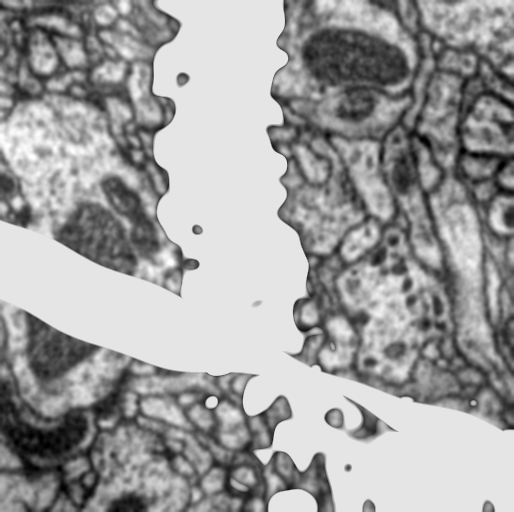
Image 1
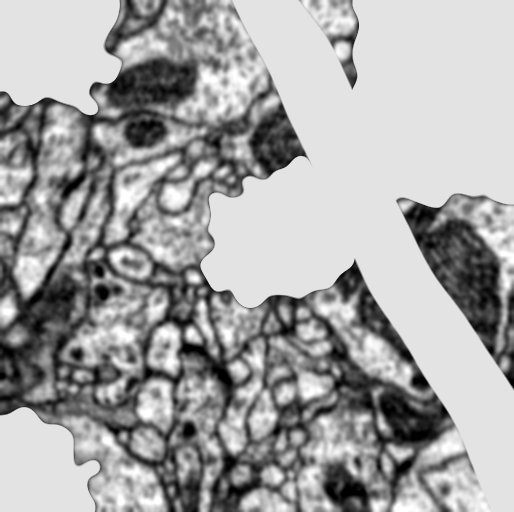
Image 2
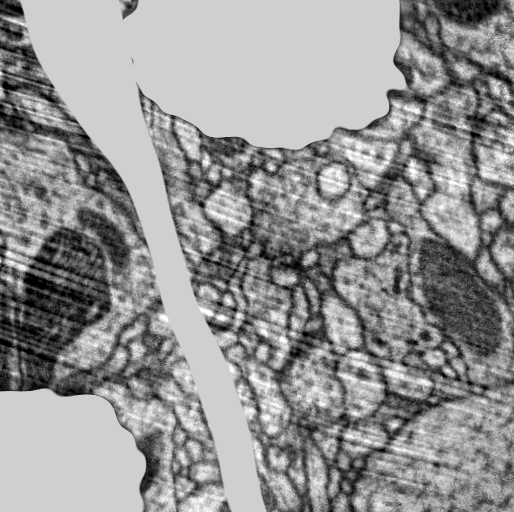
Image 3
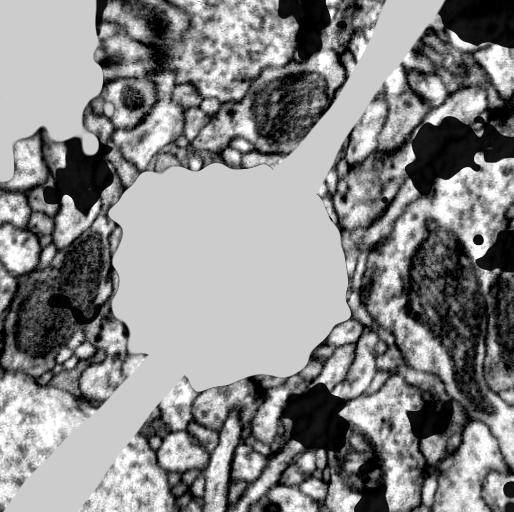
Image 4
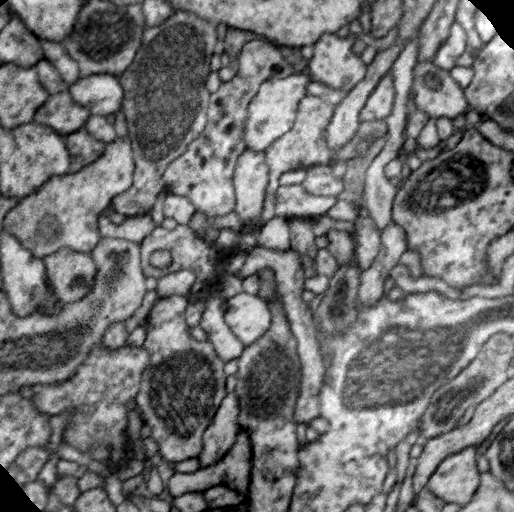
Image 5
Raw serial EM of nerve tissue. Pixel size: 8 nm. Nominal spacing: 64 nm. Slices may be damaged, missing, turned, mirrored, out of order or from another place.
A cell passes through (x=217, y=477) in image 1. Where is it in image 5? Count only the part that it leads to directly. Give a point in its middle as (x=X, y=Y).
(x=417, y=120)

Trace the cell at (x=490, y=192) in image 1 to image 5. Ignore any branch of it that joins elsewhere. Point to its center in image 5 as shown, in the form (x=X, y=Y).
(x=102, y=128)

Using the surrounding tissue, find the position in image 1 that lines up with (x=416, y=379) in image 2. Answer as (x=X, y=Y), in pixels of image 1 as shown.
(x=51, y=400)

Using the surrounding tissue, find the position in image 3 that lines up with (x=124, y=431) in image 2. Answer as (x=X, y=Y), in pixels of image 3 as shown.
(x=400, y=422)

